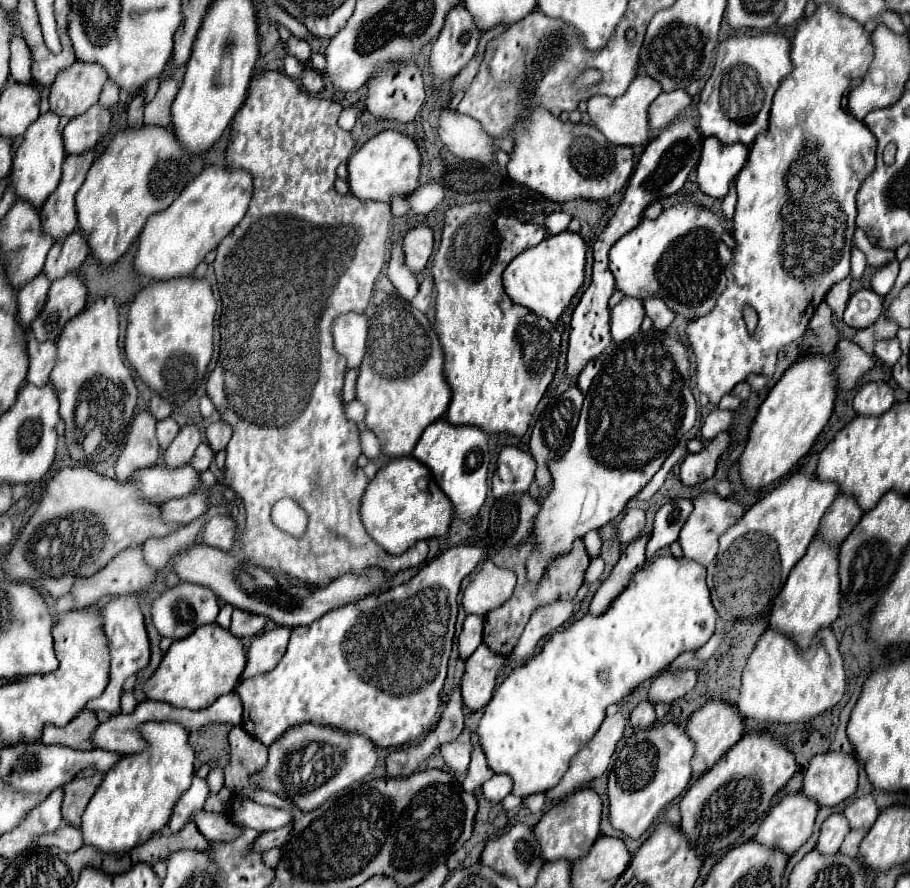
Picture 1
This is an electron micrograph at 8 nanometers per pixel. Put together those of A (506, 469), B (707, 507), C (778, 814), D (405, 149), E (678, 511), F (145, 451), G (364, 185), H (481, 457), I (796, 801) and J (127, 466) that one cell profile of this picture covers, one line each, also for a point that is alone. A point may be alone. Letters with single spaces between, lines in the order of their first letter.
A
B
C I
D G
E
F J
H

